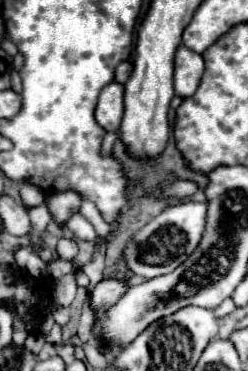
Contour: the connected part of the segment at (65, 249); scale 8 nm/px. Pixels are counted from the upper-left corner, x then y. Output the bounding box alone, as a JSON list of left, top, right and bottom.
[56,239,78,259]

